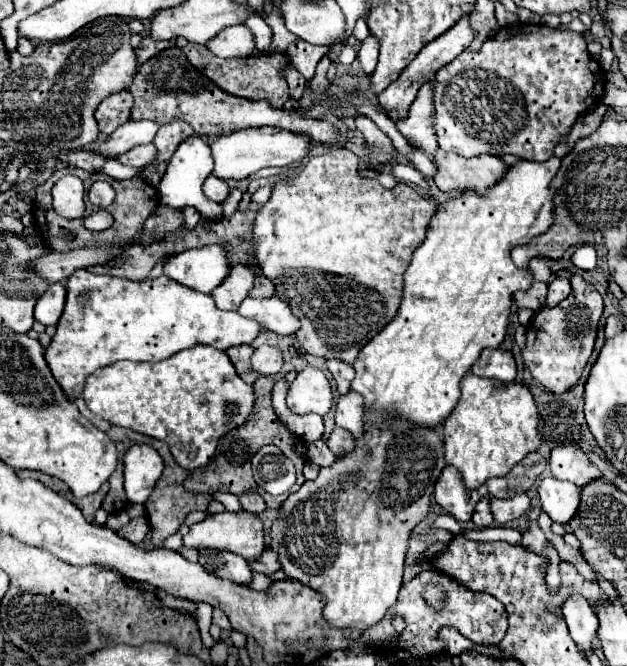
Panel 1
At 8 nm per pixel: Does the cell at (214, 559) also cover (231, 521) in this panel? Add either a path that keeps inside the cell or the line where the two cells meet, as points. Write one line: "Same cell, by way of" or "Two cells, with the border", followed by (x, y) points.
Two cells, with the border (198, 549), (199, 547), (205, 546), (216, 550), (227, 550), (228, 552), (233, 552), (234, 554), (237, 554), (239, 557), (245, 558), (248, 561)

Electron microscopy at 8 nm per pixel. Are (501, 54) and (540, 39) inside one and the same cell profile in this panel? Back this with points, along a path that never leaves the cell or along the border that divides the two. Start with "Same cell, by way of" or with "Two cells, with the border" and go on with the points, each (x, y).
Same cell, by way of (505, 48)

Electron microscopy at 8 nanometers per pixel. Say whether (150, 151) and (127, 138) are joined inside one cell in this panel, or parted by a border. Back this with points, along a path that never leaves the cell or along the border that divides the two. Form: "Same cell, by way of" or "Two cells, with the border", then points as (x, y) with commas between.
Two cells, with the border (115, 159), (116, 156), (120, 156), (120, 154), (124, 154), (124, 152), (128, 152), (128, 150), (131, 150), (136, 146), (153, 143)

